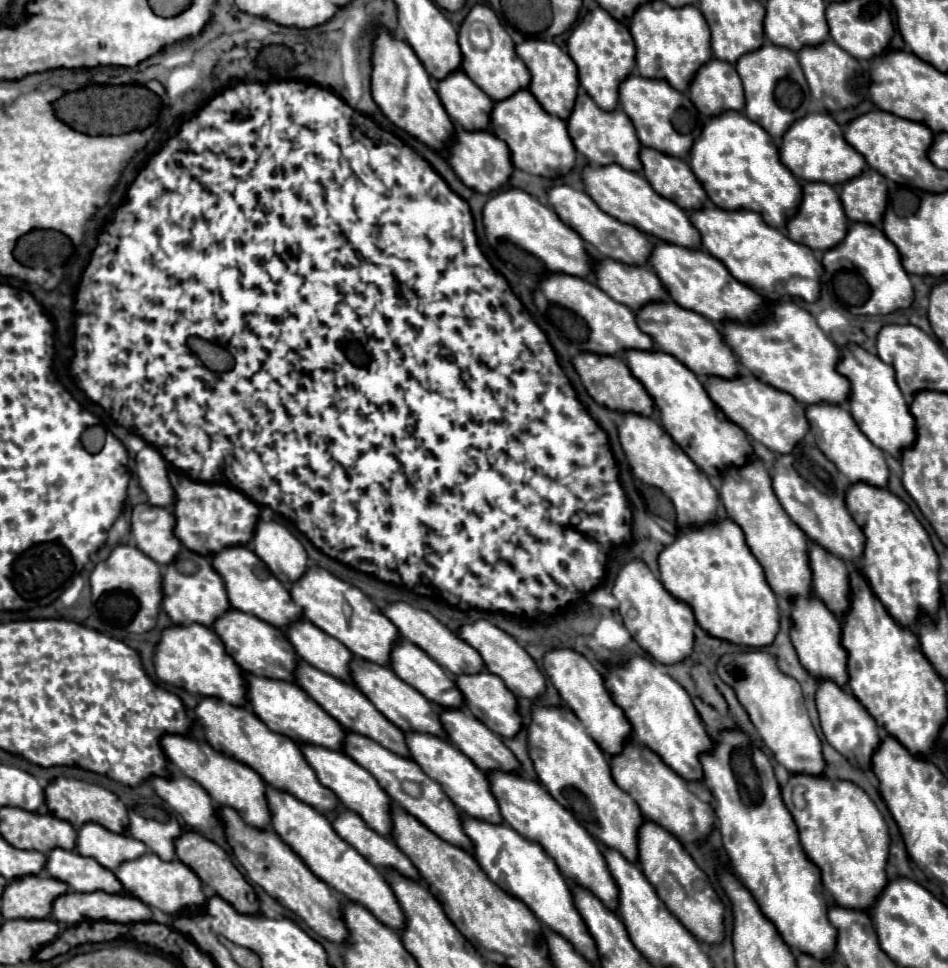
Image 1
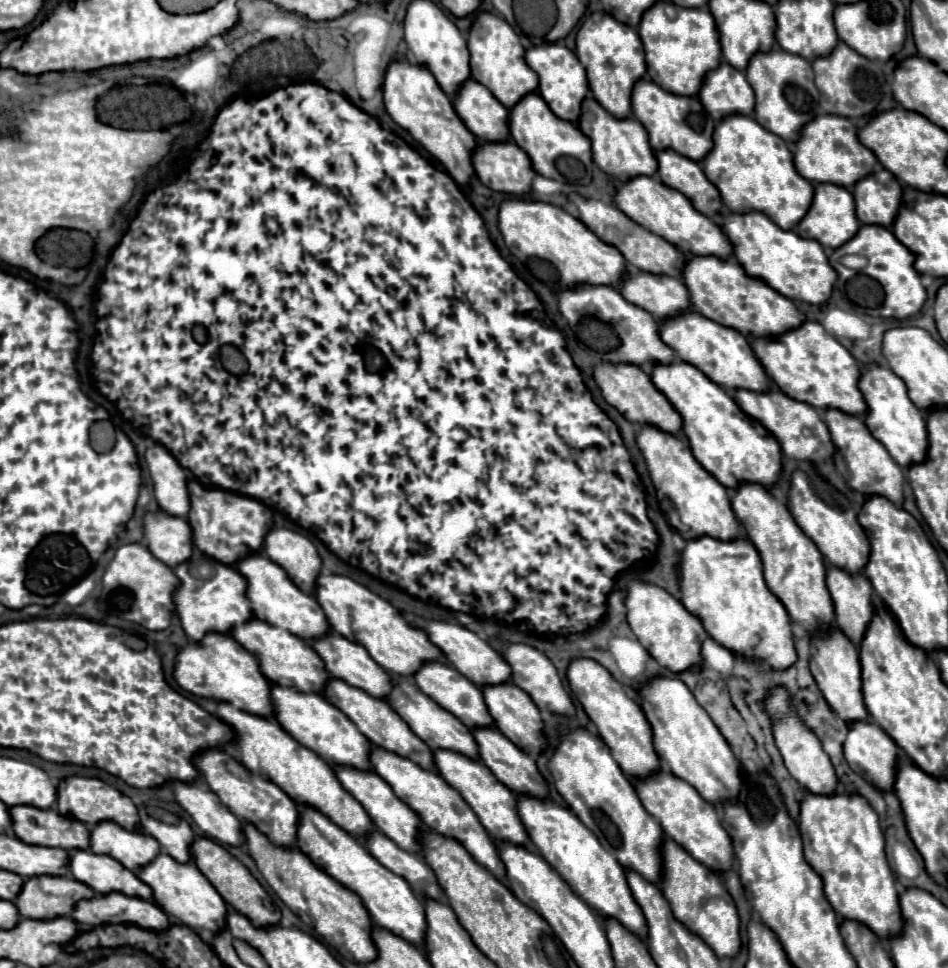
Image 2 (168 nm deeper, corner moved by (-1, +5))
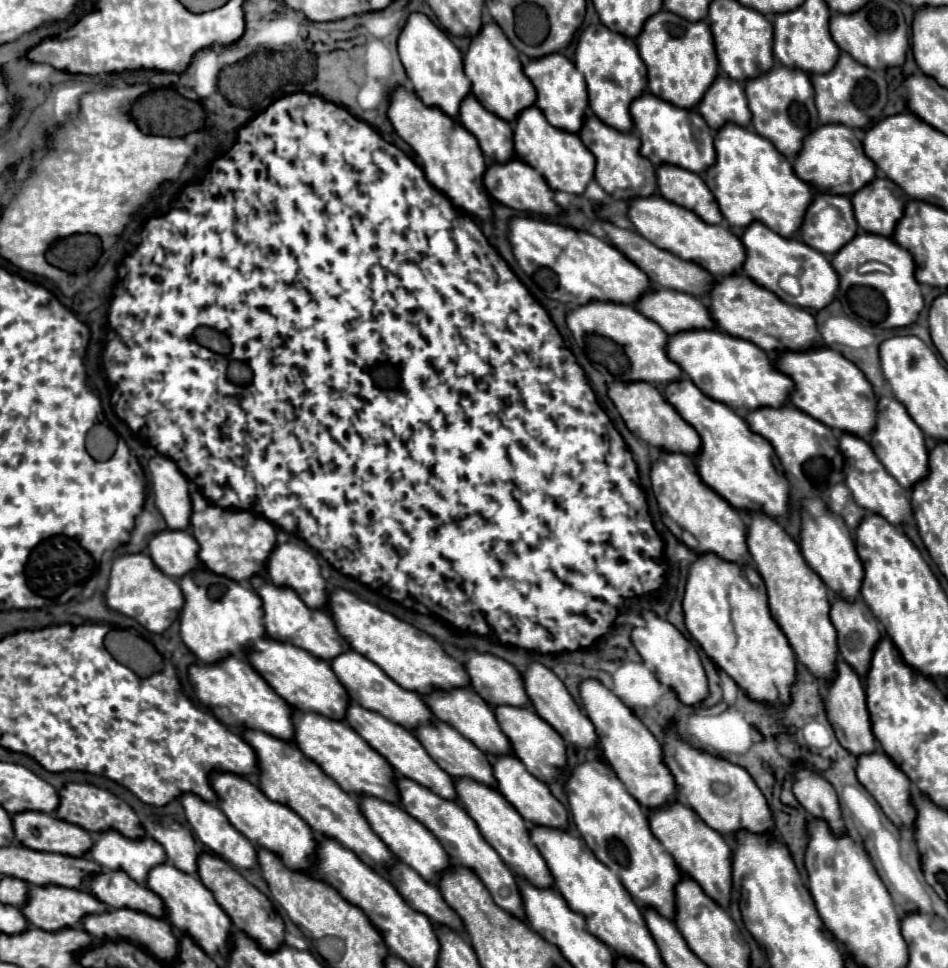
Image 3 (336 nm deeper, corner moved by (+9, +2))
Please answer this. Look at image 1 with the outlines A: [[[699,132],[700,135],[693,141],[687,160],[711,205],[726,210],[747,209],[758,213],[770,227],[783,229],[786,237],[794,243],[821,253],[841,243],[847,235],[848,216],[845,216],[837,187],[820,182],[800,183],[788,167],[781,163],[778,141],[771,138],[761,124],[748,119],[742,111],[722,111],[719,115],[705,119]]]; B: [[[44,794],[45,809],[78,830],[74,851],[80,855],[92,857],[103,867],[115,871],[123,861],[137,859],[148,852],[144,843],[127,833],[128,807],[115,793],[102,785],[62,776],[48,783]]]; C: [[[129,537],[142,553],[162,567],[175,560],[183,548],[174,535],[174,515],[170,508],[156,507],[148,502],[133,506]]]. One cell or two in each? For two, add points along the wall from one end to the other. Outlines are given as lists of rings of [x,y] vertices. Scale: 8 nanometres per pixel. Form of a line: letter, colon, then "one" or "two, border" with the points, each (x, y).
A: two, border (802, 183), (800, 201), (794, 212), (786, 220), (783, 228)
B: two, border (78, 830), (85, 822), (91, 821), (98, 822), (112, 832), (126, 833)
C: one

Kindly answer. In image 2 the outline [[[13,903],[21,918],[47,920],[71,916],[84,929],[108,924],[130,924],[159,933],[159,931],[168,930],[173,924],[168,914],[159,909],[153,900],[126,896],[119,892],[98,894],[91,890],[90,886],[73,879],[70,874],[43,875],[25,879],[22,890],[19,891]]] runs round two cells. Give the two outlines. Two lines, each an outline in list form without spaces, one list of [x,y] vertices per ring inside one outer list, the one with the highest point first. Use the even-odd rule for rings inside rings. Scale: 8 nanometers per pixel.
[[[34,876],[23,882],[13,903],[21,918],[54,919],[71,916],[79,899],[95,896],[90,886],[66,876]]]
[[[119,892],[95,893],[93,898],[79,899],[78,903],[75,903],[74,911],[71,911],[71,917],[84,929],[108,924],[130,924],[143,928],[143,930],[159,933],[159,931],[168,930],[173,924],[168,914],[159,909],[153,900],[126,896],[126,894],[119,894]]]

